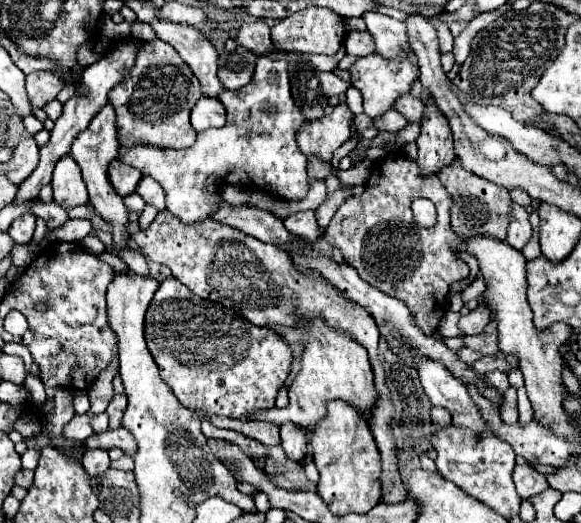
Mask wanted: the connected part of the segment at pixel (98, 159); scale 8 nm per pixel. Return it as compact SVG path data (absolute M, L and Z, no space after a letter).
M107 103L89 123L89 127L75 139L73 147L71 147L71 157L79 163L81 173L83 173L83 181L89 189L89 203L95 207L95 211L113 225L113 241L115 245L121 247L129 247L127 241L123 239L125 233L125 225L127 225L127 209L123 205L123 197L119 197L113 187L109 185L109 177L107 177L107 167L109 163L117 157L117 149L119 149L119 139L117 139L117 125L115 125L115 109Z

